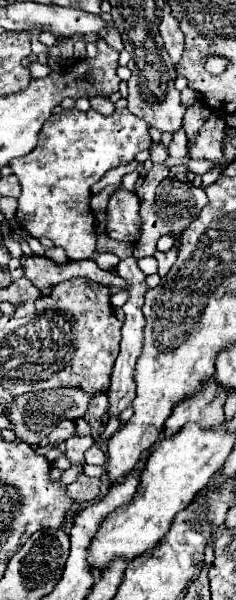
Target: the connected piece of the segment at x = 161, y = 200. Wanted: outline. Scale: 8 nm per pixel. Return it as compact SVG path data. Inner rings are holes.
M152 142L150 146L150 160L152 160L152 170L146 174L144 184L136 190L140 196L140 216L142 216L142 234L140 240L134 246L134 256L152 256L156 250L156 242L160 236L176 236L184 228L194 222L194 216L204 208L206 204L206 192L200 186L194 186L192 182L178 180L176 176L170 174L168 168L164 168L164 162L168 158L168 148L162 142Z

